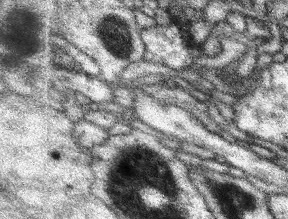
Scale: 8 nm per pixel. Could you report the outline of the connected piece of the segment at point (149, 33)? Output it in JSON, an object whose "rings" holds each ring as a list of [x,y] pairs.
{"rings":[[[184,19],[168,26],[154,25],[142,33],[147,47],[145,60],[166,65],[182,72],[195,64],[194,50],[200,40],[194,34],[194,25],[186,25]]]}

